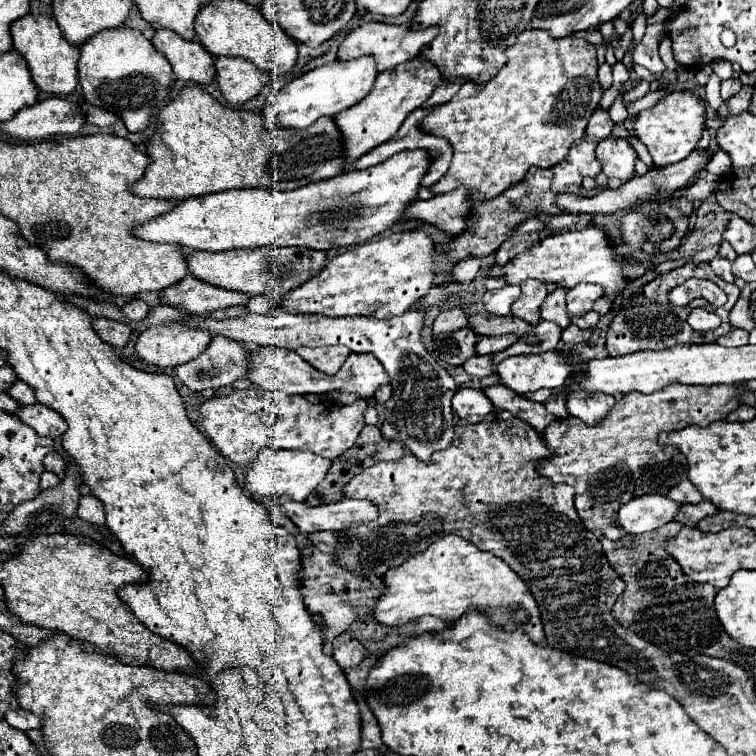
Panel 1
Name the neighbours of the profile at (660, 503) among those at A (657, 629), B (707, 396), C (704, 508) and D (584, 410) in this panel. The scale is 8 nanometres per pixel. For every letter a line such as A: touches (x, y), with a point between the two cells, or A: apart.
A: touches (652, 530)
B: touches (617, 516)
C: touches (677, 513)
D: apart

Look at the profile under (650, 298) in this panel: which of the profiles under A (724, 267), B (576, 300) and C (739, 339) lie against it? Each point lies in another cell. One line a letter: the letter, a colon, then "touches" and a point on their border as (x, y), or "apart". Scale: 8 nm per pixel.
A: touches (719, 276)
B: apart
C: touches (723, 335)

